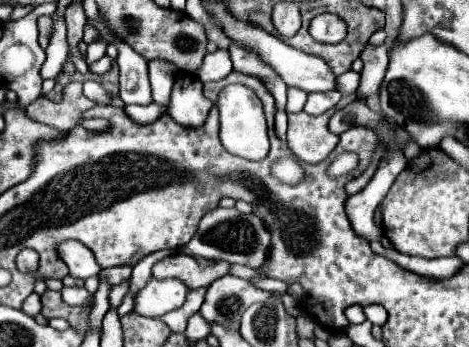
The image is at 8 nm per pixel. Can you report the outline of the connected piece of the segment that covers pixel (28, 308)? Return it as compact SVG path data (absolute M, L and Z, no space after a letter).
M29 294L29 298L25 298L21 310L25 310L29 316L35 316L41 312L41 300L39 300L39 294Z

